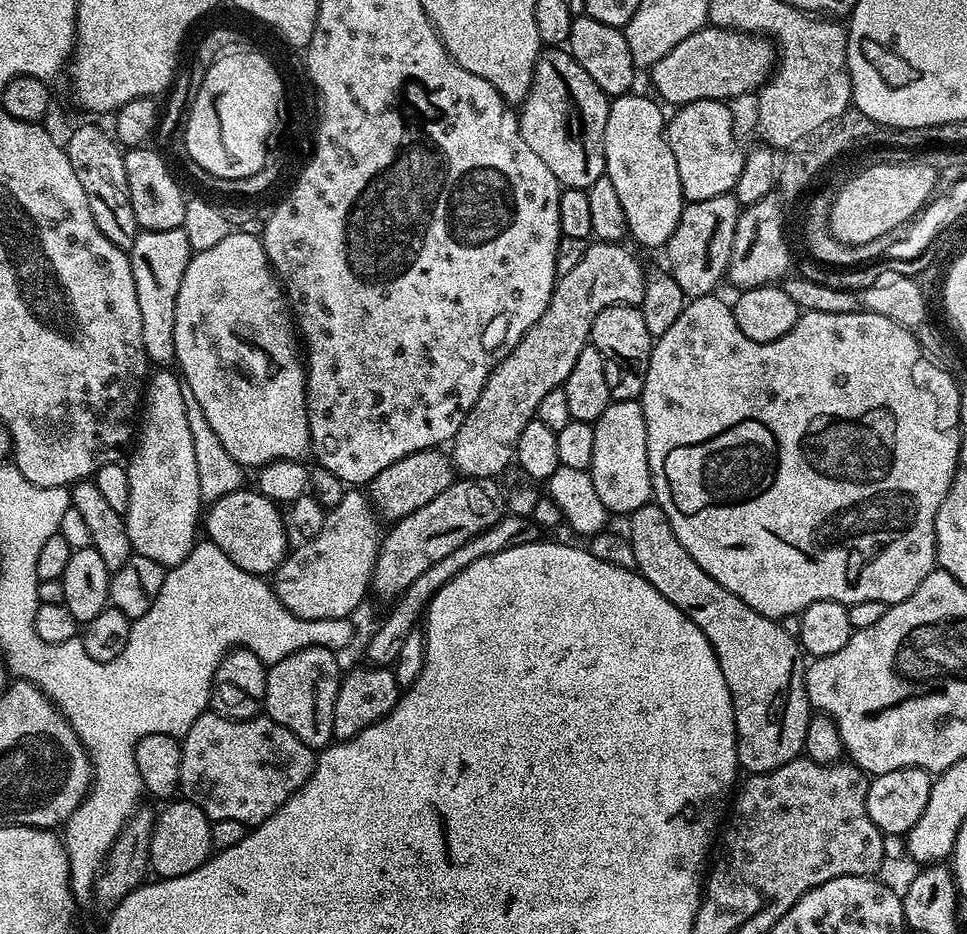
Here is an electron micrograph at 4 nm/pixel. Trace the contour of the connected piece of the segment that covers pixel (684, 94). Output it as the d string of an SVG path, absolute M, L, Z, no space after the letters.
M705 26L674 46L650 68L650 74L656 87L655 95L665 105L679 106L699 100L732 102L735 96L760 89L772 75L777 59L772 41L759 34Z

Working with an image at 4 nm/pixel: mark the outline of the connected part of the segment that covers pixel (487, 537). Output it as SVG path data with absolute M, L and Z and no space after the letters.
M505 514L494 526L490 526L474 538L470 538L470 542L462 542L462 546L458 546L458 550L453 550L451 554L438 558L438 562L434 562L434 566L430 566L430 570L418 574L418 578L414 578L414 582L410 582L410 586L400 593L398 599L393 603L397 604L393 606L392 613L381 622L380 629L369 638L368 645L364 648L364 656L368 659L365 661L372 666L395 664L398 653L402 651L402 642L406 642L406 634L410 634L417 627L432 595L446 582L450 582L450 578L462 574L462 570L466 570L466 566L470 566L470 562L478 562L478 558L493 556L502 550L510 550L510 546L537 543L541 536L542 529L532 521L531 516Z

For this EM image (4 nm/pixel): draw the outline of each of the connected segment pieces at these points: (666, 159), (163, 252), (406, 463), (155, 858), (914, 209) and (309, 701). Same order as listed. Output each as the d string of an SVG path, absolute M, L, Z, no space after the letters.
M631 90L622 96L611 97L604 135L604 171L614 184L615 193L622 204L627 235L633 236L644 248L663 249L674 234L686 203L682 178L678 178L678 162L668 145L666 112L665 116L663 112L665 109L651 95L648 97L635 94L636 92Z
M183 227L137 231L134 246L128 252L128 261L134 274L134 294L138 294L138 314L142 314L142 346L153 365L168 366L176 359L174 310L178 306L182 274L186 274L186 266L193 255Z
M427 448L414 454L406 454L406 458L398 458L398 462L386 466L386 470L382 470L372 479L370 485L372 507L385 521L401 520L414 510L422 510L426 502L434 502L434 498L442 494L442 490L449 488L457 476L454 461L447 451Z
M176 798L161 808L164 809L155 813L152 822L148 863L157 877L169 880L182 874L190 874L190 870L198 870L198 866L202 866L213 855L214 849L210 842L208 815L197 804Z
M873 162L864 168L853 180L848 180L840 188L836 201L827 209L828 227L842 242L861 244L874 242L874 238L895 233L895 228L903 229L928 204L937 190L938 172L930 166L915 162L910 164L882 164Z
M307 648L282 658L268 668L264 712L313 750L323 750L334 740L334 702L342 679L342 667L336 656L331 648Z

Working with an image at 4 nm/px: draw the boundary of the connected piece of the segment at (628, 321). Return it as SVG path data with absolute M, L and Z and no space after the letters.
M615 304L604 308L594 326L590 343L602 354L606 366L606 386L610 386L613 400L639 400L646 386L646 370L650 366L650 354L654 337L646 328L641 309L635 304Z

